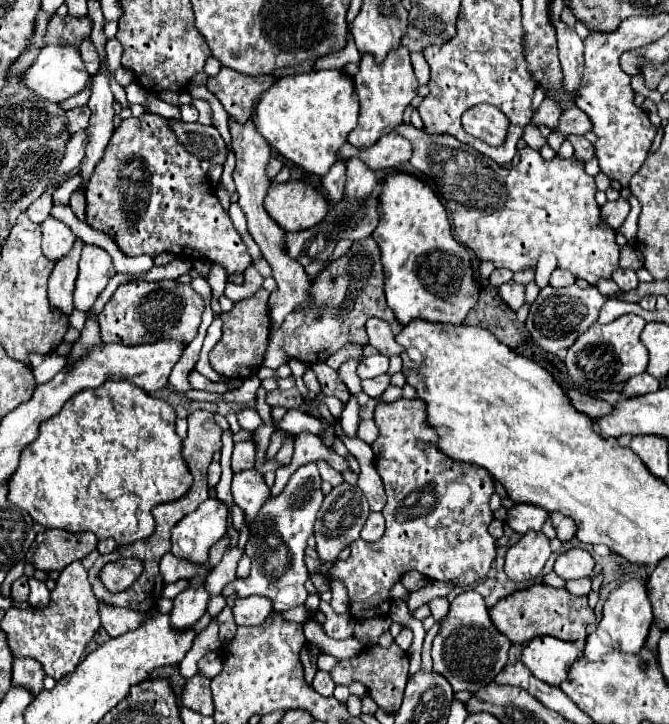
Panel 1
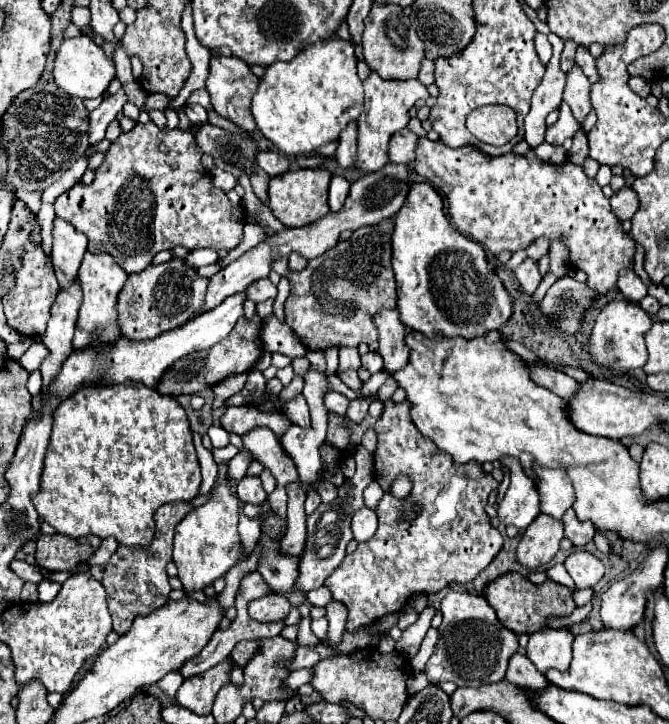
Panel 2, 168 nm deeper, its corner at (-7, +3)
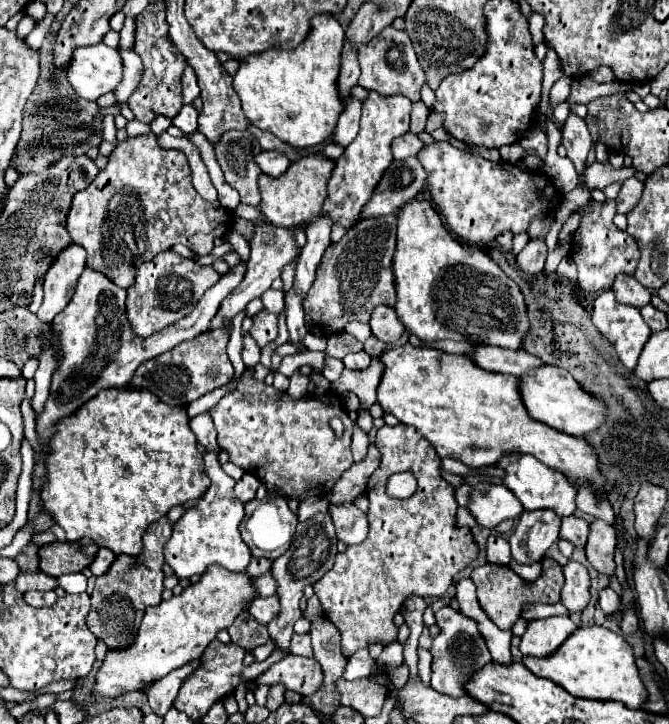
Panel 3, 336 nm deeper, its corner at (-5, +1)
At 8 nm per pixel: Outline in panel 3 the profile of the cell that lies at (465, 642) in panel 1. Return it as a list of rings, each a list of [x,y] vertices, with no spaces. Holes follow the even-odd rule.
[[[443,606],[439,612],[435,612],[437,618],[437,626],[441,628],[439,636],[433,638],[433,646],[431,646],[431,656],[433,656],[433,664],[431,664],[431,688],[449,696],[465,696],[465,684],[473,678],[473,674],[477,670],[481,670],[483,666],[487,666],[489,662],[493,662],[485,638],[479,632],[479,626],[473,618],[465,616],[461,610],[455,610],[451,606]]]

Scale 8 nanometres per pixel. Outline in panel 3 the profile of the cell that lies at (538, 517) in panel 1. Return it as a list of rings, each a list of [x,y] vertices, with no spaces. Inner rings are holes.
[[[479,484],[473,488],[471,514],[485,528],[495,528],[503,520],[517,520],[523,514],[523,504],[515,500],[513,492],[509,492],[503,484]]]

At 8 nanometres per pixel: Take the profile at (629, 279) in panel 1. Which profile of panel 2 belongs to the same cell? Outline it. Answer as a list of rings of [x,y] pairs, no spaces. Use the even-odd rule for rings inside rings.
[[[621,270],[617,288],[629,302],[639,302],[647,296],[647,286],[639,280],[639,276],[633,270]]]

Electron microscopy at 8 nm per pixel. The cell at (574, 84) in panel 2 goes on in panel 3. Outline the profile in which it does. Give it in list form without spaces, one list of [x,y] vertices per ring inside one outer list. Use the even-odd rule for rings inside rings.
[[[571,112],[561,134],[563,134],[563,146],[567,148],[567,158],[573,160],[577,172],[583,172],[585,158],[587,158],[591,146],[593,146],[585,118]]]

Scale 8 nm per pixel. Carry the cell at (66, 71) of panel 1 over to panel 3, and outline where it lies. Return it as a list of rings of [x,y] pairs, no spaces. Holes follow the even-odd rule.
[[[101,44],[95,46],[85,46],[85,48],[75,48],[71,62],[67,64],[67,80],[75,88],[75,92],[85,98],[85,100],[97,100],[101,94],[111,92],[119,80],[121,80],[121,56],[115,48]]]

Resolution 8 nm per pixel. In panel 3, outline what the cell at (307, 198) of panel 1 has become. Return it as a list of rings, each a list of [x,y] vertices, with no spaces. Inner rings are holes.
[[[309,154],[297,160],[295,164],[291,164],[287,172],[281,174],[279,178],[263,174],[259,178],[259,188],[261,188],[259,210],[263,212],[267,222],[275,226],[283,226],[283,228],[293,228],[319,216],[327,200],[327,180],[331,176],[333,166],[335,166],[333,160],[327,160],[321,154]]]

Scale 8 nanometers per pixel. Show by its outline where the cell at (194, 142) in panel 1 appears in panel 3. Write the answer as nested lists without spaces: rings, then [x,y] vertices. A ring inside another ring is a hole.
[[[231,130],[225,132],[219,142],[215,142],[215,156],[225,174],[229,186],[239,190],[241,202],[257,206],[261,202],[259,176],[261,168],[255,164],[255,156],[261,152],[261,146],[253,132]]]

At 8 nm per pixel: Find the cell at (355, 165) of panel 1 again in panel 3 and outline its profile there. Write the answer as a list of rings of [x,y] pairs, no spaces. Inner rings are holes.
[[[353,98],[347,102],[347,112],[343,112],[343,116],[339,118],[339,124],[335,128],[335,136],[333,142],[341,148],[347,148],[359,132],[359,116],[361,116],[361,100]]]

